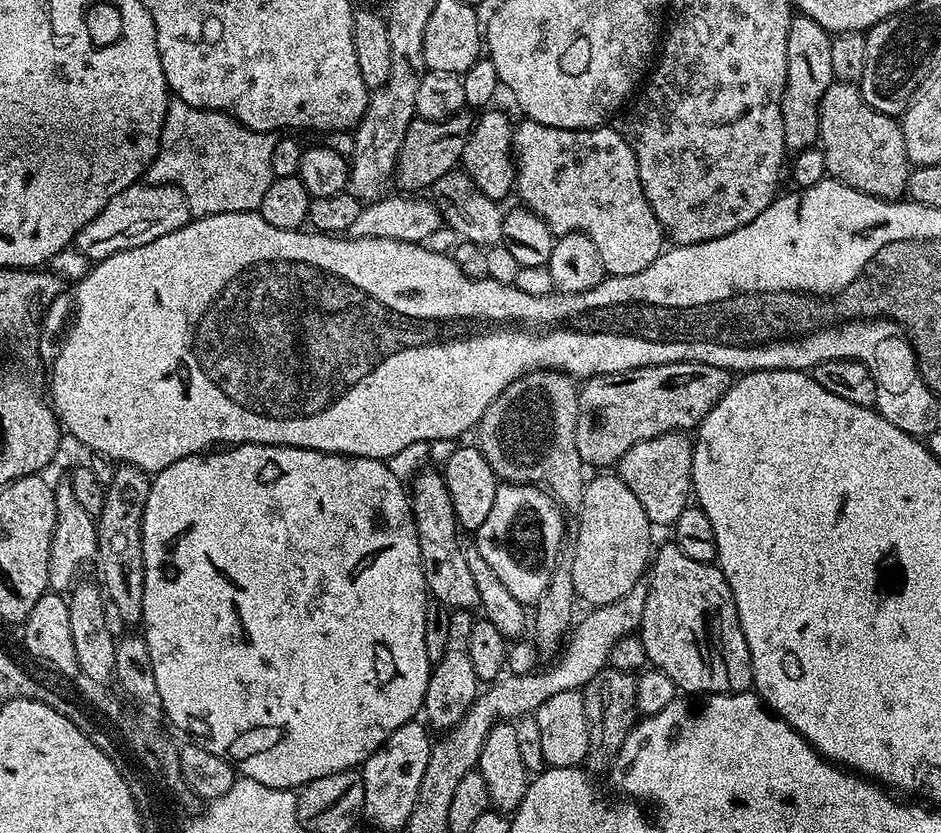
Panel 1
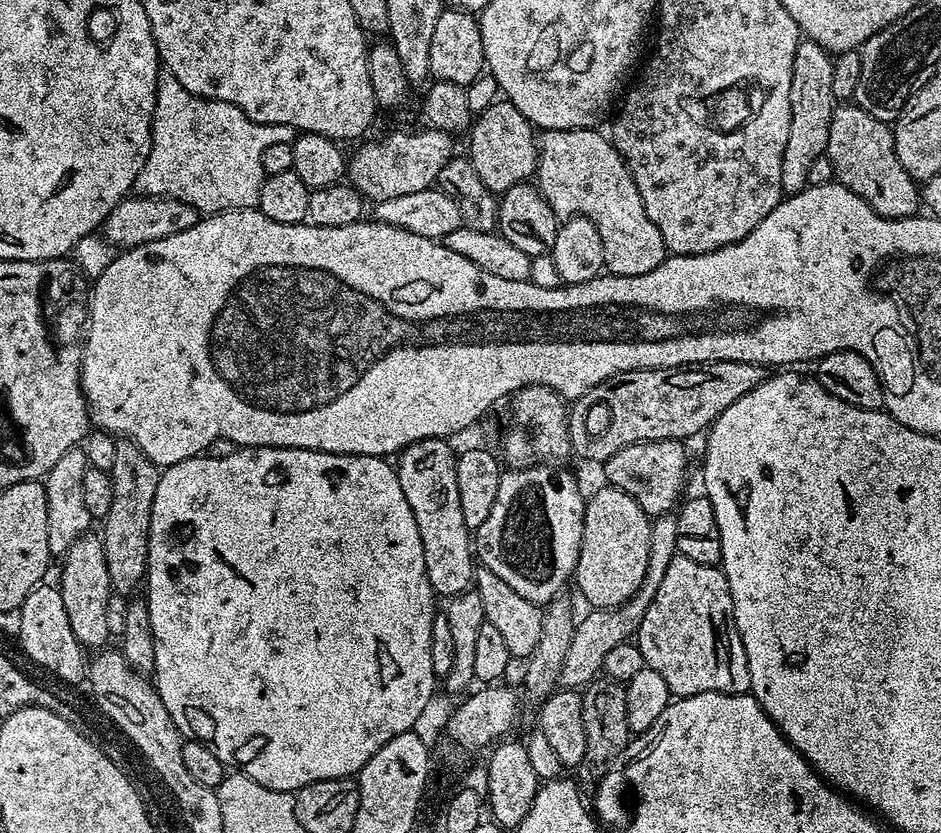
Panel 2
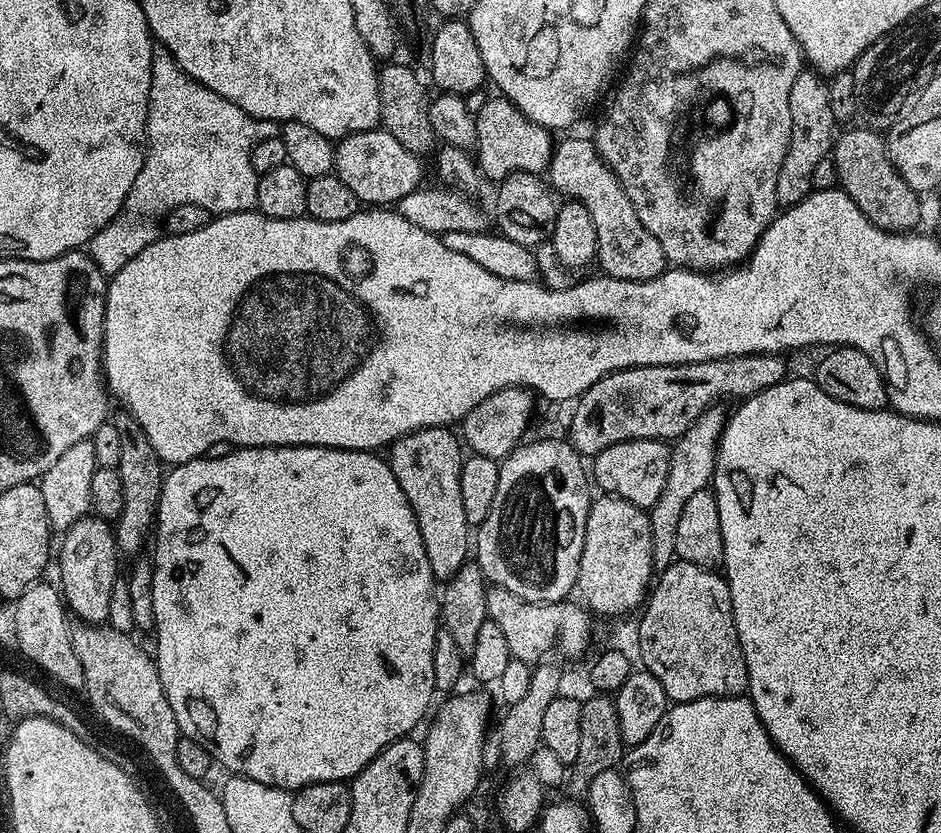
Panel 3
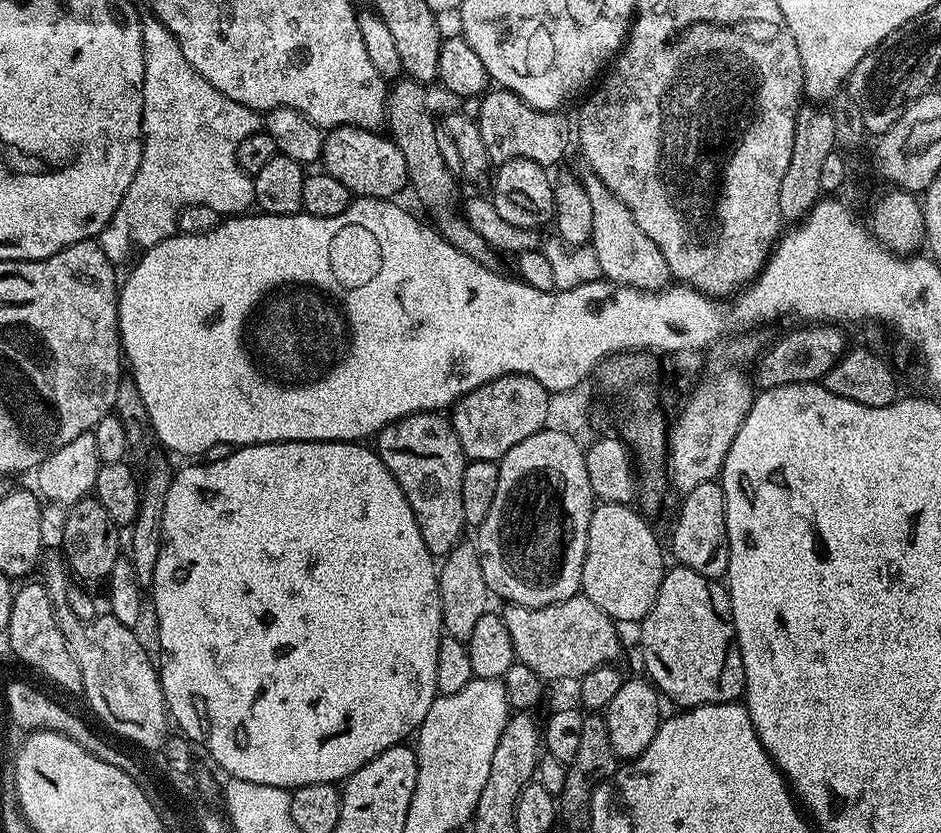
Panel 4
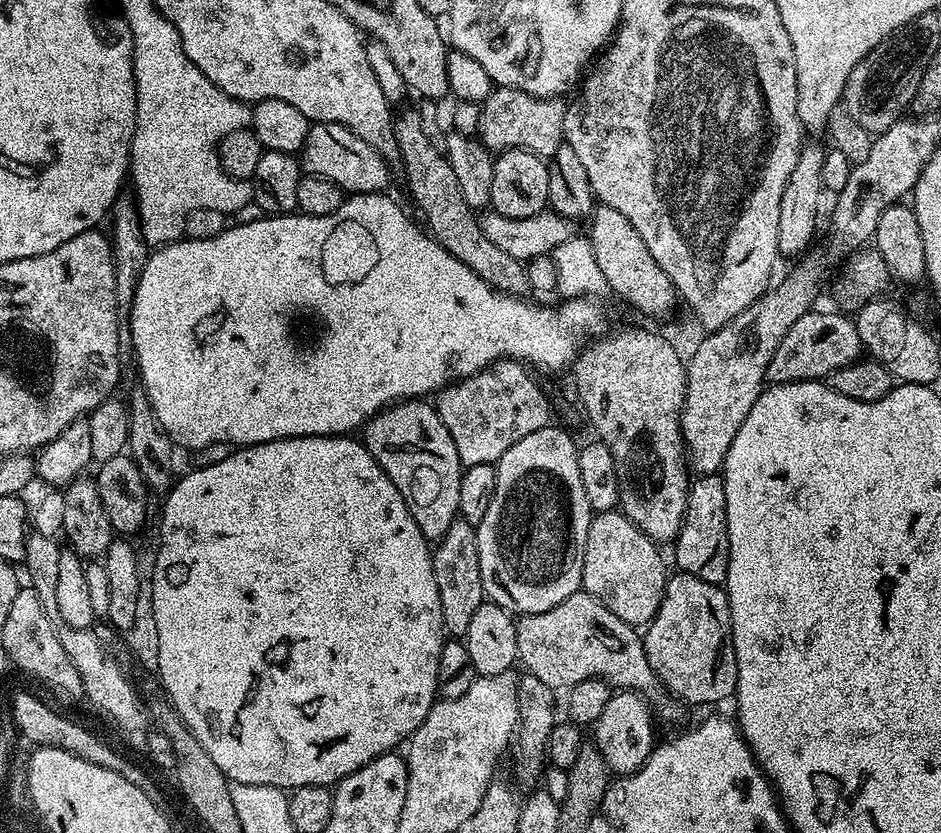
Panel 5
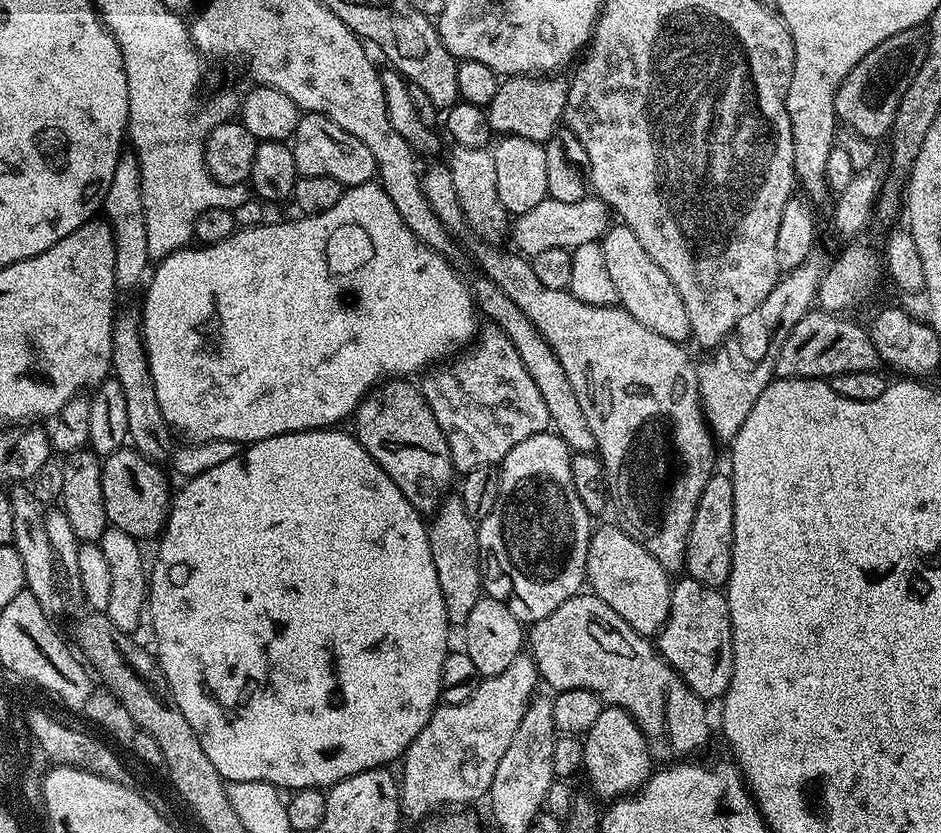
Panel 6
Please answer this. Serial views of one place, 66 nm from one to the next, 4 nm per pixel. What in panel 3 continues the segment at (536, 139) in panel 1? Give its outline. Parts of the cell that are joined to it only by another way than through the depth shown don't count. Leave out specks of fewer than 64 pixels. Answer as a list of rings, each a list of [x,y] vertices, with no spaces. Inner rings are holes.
[[[572,136],[561,144],[559,141],[553,147],[552,163],[546,176],[561,197],[578,200],[586,210],[590,210],[590,218],[594,218],[594,226],[598,230],[598,265],[603,275],[619,280],[649,280],[666,271],[664,251],[662,246],[658,246],[658,238],[638,222],[634,202],[630,202],[619,178],[600,157],[591,139]]]

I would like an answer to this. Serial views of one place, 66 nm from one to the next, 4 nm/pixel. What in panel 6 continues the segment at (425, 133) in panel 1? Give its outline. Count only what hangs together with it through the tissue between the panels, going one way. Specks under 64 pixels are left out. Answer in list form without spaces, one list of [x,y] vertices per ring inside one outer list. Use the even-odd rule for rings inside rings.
[[[304,112],[297,119],[296,131],[290,140],[292,158],[300,176],[329,176],[342,186],[371,181],[377,175],[376,159],[354,134],[342,130],[329,116]]]

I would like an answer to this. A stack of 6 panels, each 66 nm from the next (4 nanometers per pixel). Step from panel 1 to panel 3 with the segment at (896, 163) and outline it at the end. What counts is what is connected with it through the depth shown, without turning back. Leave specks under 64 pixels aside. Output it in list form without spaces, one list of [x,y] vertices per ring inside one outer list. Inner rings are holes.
[[[848,126],[848,128],[839,133],[835,144],[832,145],[830,153],[832,161],[836,164],[838,170],[838,184],[843,188],[844,192],[858,206],[858,210],[862,210],[862,214],[866,214],[866,218],[870,218],[870,222],[874,222],[874,226],[883,229],[884,232],[910,232],[917,227],[916,224],[920,220],[920,200],[921,193],[915,192],[911,186],[904,180],[904,175],[892,165],[892,160],[888,157],[888,145],[885,137],[880,136],[872,128],[852,128],[856,126]]]

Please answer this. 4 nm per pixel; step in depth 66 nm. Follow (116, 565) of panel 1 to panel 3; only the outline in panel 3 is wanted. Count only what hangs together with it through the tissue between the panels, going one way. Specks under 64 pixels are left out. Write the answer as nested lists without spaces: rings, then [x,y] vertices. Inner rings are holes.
[[[123,410],[117,412],[117,416],[115,413],[111,417],[110,423],[117,428],[121,439],[121,453],[115,470],[122,482],[122,510],[120,517],[114,521],[114,531],[117,549],[123,555],[125,552],[128,558],[132,558],[143,549],[140,547],[143,546],[144,539],[147,536],[149,539],[153,531],[156,507],[162,494],[166,468],[158,458],[154,446],[150,446],[150,438],[146,438],[146,432],[142,430],[142,426],[138,426],[138,418]]]

